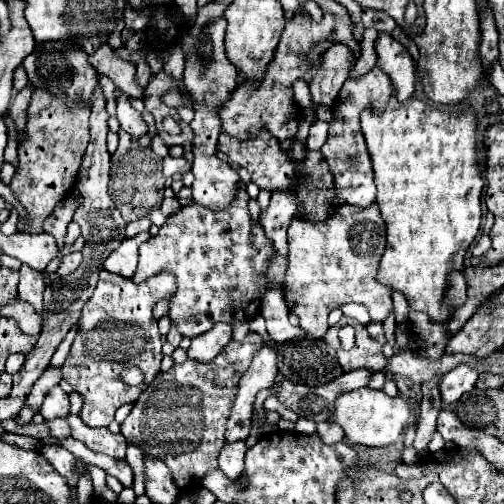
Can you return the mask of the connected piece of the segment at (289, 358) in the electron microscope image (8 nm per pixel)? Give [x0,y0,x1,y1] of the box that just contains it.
[278,338,342,388]

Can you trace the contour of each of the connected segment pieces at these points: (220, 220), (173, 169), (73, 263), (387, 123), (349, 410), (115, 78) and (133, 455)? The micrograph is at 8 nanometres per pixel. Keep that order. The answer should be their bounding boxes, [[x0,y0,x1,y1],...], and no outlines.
[[132,190,272,338],[164,156,192,178],[58,252,82,276],[360,94,484,322],[330,388,414,448],[88,44,146,98],[126,444,146,496]]

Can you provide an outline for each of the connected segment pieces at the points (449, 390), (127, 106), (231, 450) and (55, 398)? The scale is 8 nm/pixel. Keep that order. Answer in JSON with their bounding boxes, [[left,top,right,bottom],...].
[[440,364,480,404],[116,96,148,138],[218,442,246,482],[40,386,70,422]]

